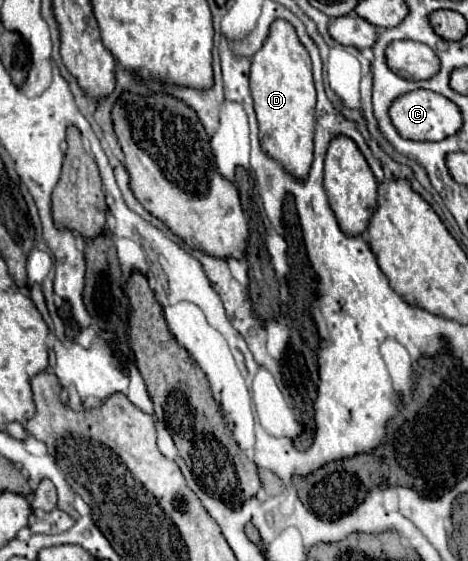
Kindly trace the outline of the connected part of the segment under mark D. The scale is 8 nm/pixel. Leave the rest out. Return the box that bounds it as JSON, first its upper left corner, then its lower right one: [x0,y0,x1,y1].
[250,19,316,179]

